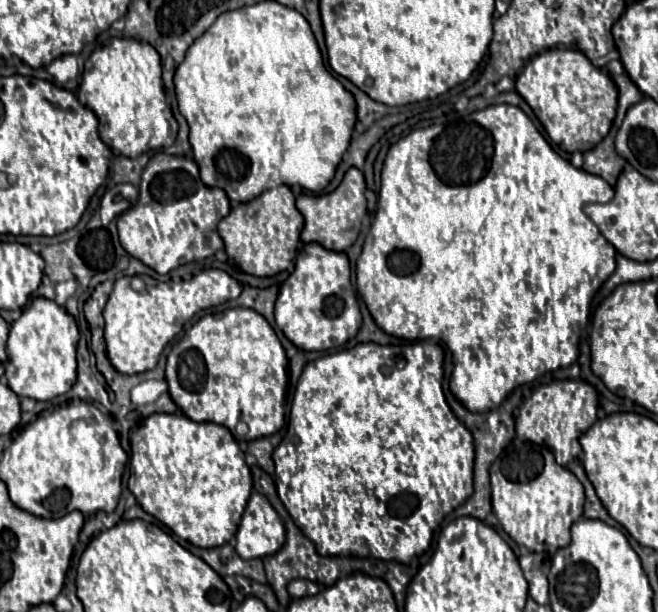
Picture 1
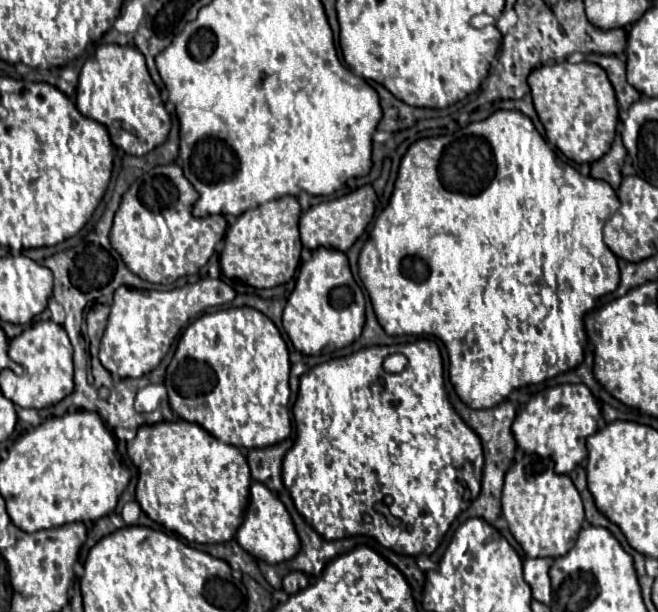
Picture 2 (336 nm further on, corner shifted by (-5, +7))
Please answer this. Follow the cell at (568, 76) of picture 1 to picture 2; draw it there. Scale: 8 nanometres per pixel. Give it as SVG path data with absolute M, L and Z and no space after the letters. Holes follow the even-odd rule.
M557 62L553 66L537 66L529 74L529 86L539 120L551 146L559 148L569 160L595 162L611 146L617 130L617 98L605 70L591 62Z

